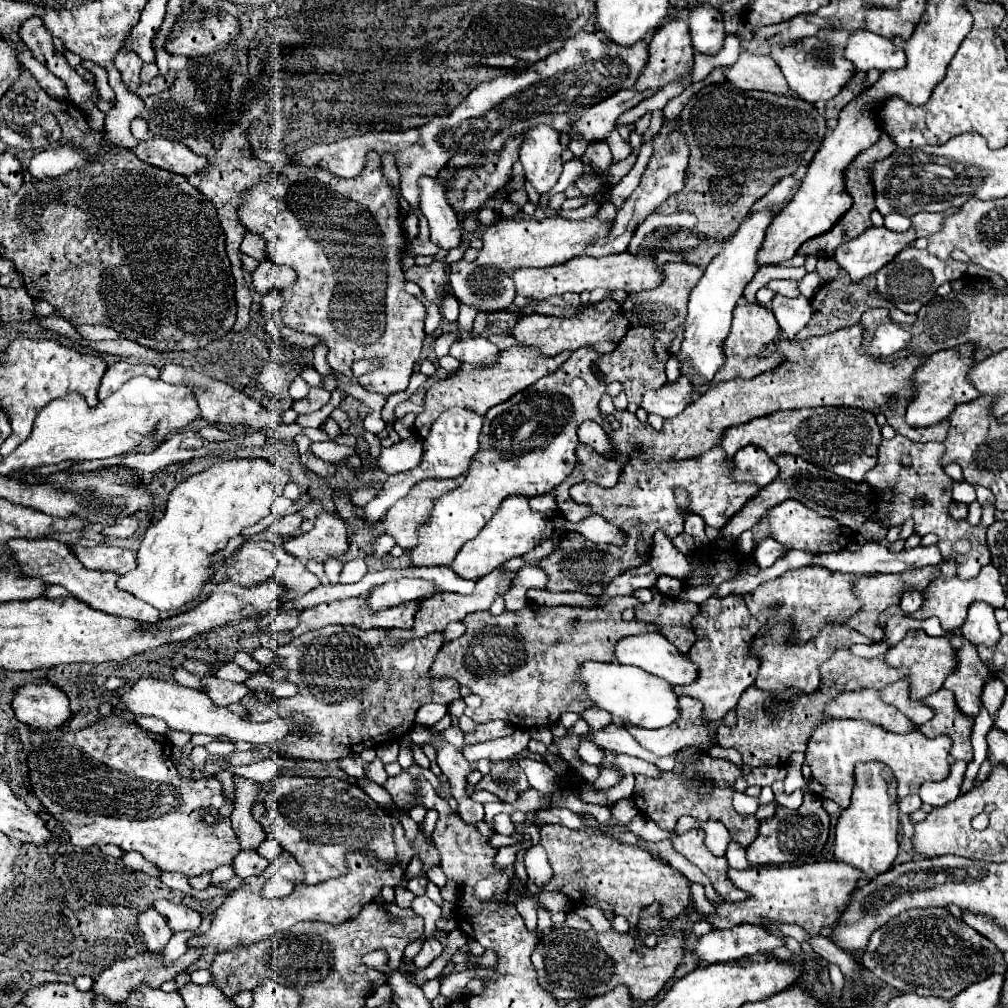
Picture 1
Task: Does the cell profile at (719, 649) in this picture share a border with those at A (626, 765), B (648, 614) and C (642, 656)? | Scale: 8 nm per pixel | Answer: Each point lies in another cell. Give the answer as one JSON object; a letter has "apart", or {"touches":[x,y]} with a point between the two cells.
{"A":"apart","B":{"touches":[693,628]},"C":{"touches":[696,673]}}

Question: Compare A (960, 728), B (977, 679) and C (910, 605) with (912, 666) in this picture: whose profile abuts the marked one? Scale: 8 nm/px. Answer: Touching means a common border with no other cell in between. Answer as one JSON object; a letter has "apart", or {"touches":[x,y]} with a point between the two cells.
{"A":{"touches":[932,693]},"B":{"touches":[952,668]},"C":"apart"}

